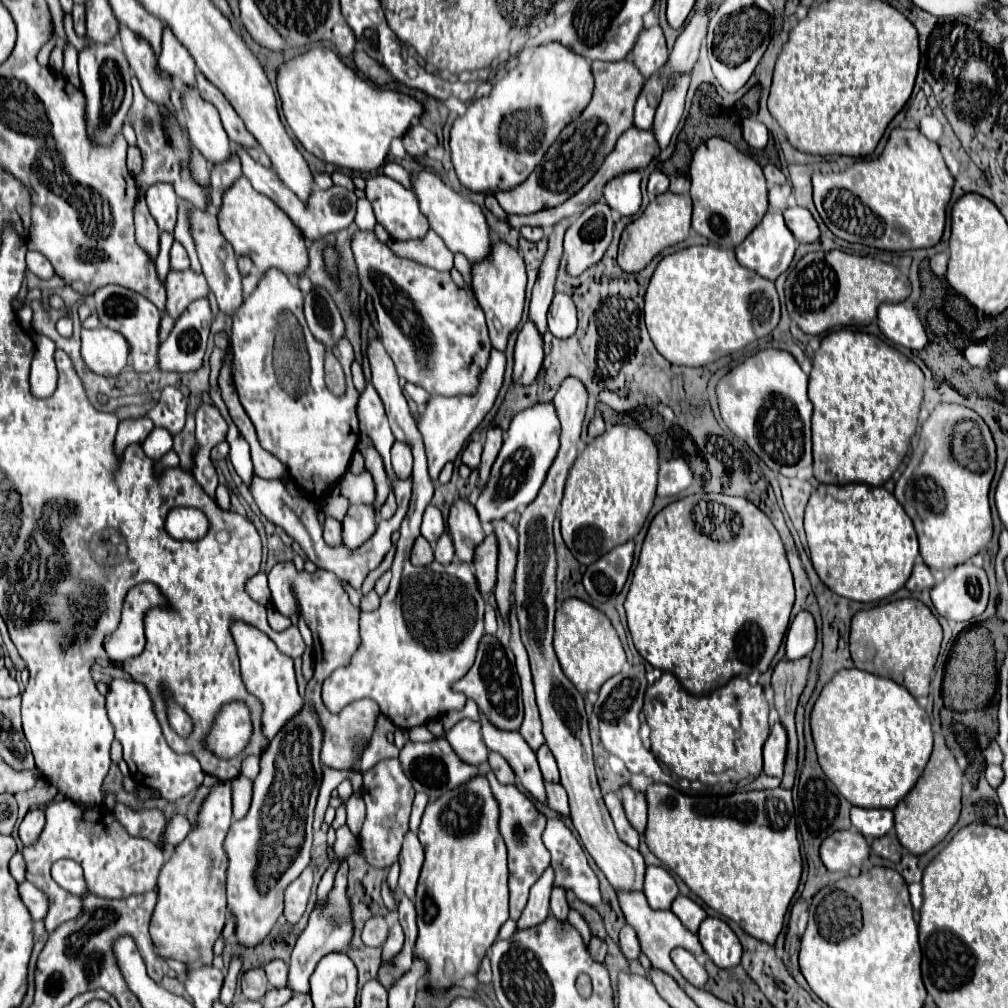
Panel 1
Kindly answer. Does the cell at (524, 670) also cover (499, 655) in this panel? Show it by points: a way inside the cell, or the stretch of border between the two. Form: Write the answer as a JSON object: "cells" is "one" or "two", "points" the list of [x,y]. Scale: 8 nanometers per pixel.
{"cells":"two","points":[[510,646],[512,647],[515,656],[516,668],[521,682],[521,693],[523,694],[525,716],[524,721],[521,723],[520,731]]}

